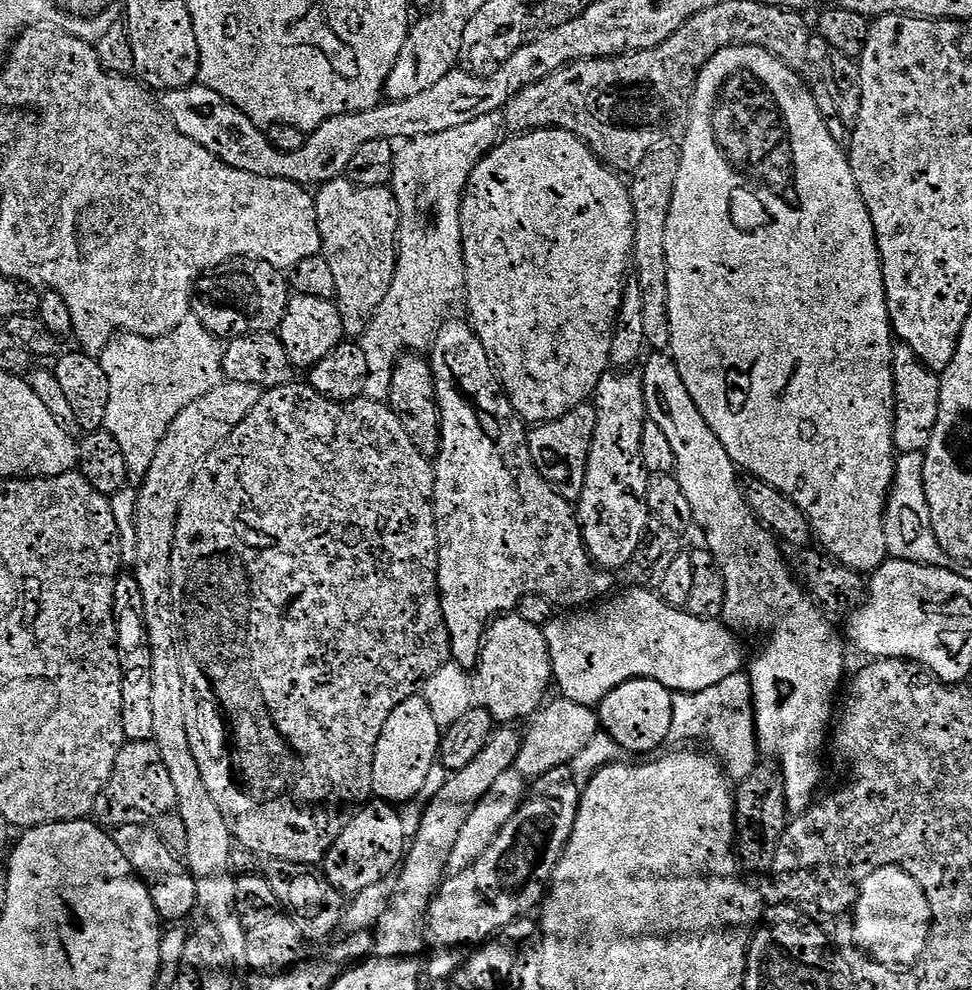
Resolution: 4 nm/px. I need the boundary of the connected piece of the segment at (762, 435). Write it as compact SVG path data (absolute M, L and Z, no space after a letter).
M731 44L728 48L718 50L714 58L702 66L698 74L698 82L694 86L692 95L692 116L688 119L688 128L682 137L680 149L680 173L678 182L674 186L674 198L670 202L670 218L666 218L666 262L668 263L668 285L670 286L670 338L672 347L670 355L677 364L678 374L686 384L686 390L690 390L690 398L694 398L694 406L706 418L710 430L726 446L726 454L735 462L737 469L743 470L748 476L756 476L762 482L782 490L784 494L796 503L804 511L815 539L824 543L823 551L829 557L835 558L848 568L861 574L871 574L880 567L881 563L889 559L888 547L886 546L886 534L884 533L884 511L888 505L888 493L892 491L892 479L896 473L896 443L894 442L894 418L896 417L896 395L894 394L894 378L892 377L892 350L894 347L894 333L892 319L888 317L888 299L884 289L884 275L880 265L880 251L874 234L874 222L870 218L870 210L866 210L866 202L862 202L862 194L854 182L854 174L850 170L845 149L842 144L830 138L830 133L819 113L815 98L812 96L811 87L799 76L793 65L781 60L770 50L760 48L757 44Z

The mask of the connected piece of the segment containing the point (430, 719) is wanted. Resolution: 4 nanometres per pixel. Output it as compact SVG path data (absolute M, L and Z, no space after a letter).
M423 695L406 698L390 714L374 751L372 790L375 799L393 806L403 806L417 799L422 786L426 786L426 777L438 762L441 735L442 730L438 722L434 722L434 714L430 714L430 706Z

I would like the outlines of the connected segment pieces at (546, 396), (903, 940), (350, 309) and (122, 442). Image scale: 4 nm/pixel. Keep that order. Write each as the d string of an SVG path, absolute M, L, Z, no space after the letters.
M538 128L534 132L516 134L508 139L512 140L505 139L497 143L487 156L482 157L476 169L470 174L467 186L464 187L460 220L466 270L466 304L468 302L469 312L467 315L482 346L486 346L488 356L500 374L504 393L510 398L514 410L520 415L521 420L535 426L562 418L562 414L570 414L570 410L585 403L595 393L598 382L609 371L616 316L622 306L625 281L630 276L630 265L633 263L634 210L629 185L625 181L623 184L620 181L623 179L608 165L603 164L588 149L587 144L572 132L562 128Z
M880 867L860 885L854 916L857 946L891 968L908 968L920 959L932 927L932 911L920 883L900 867Z
M337 178L321 184L314 195L318 234L322 238L320 250L334 273L334 303L340 309L345 333L359 338L367 330L378 306L382 306L390 282L394 282L400 235L398 202L391 187L376 182L357 182L352 178Z
M188 314L185 315L183 322L173 332L167 332L165 336L117 334L100 351L98 354L100 365L102 370L106 370L106 378L110 378L110 406L106 410L106 431L114 434L114 438L118 438L118 446L122 446L122 454L126 457L128 475L133 481L143 480L144 475L150 470L150 462L154 462L154 450L158 450L158 442L162 442L166 430L170 430L170 422L174 422L174 418L178 418L178 414L182 414L182 410L186 410L186 406L190 406L190 402L198 402L198 398L202 398L202 394L210 394L210 390L214 390L225 379L224 350L225 345L222 343L221 337L216 336L210 330L206 330L206 326L202 326L202 322L198 322L195 316Z

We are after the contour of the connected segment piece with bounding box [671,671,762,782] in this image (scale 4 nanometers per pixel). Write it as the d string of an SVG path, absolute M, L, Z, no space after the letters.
M743 671L730 678L722 678L718 686L706 686L706 690L697 692L678 692L673 695L673 737L680 740L705 740L715 753L733 781L739 782L748 777L762 759L760 742L756 739L756 715L752 709L752 683Z

